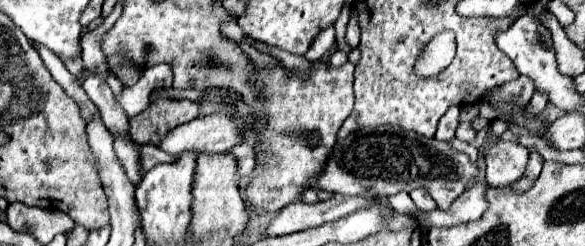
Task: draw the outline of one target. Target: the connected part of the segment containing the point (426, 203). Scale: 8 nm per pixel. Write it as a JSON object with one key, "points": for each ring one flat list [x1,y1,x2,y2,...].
{"points":[[416,188,414,192,410,192,410,196,412,196,414,204,416,204,420,210,424,210,424,212,430,212,430,210,438,208,438,206,434,204,430,192,426,192,426,188]]}

